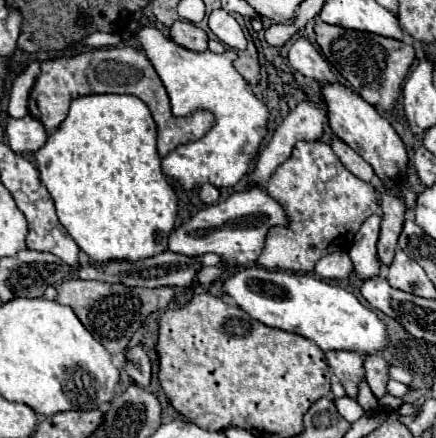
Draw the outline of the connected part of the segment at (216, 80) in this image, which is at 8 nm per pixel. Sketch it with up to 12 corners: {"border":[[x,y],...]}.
{"border":[[130,19],[172,115],[206,109],[202,139],[162,159],[184,189],[234,187],[266,135],[266,105],[222,55]]}

